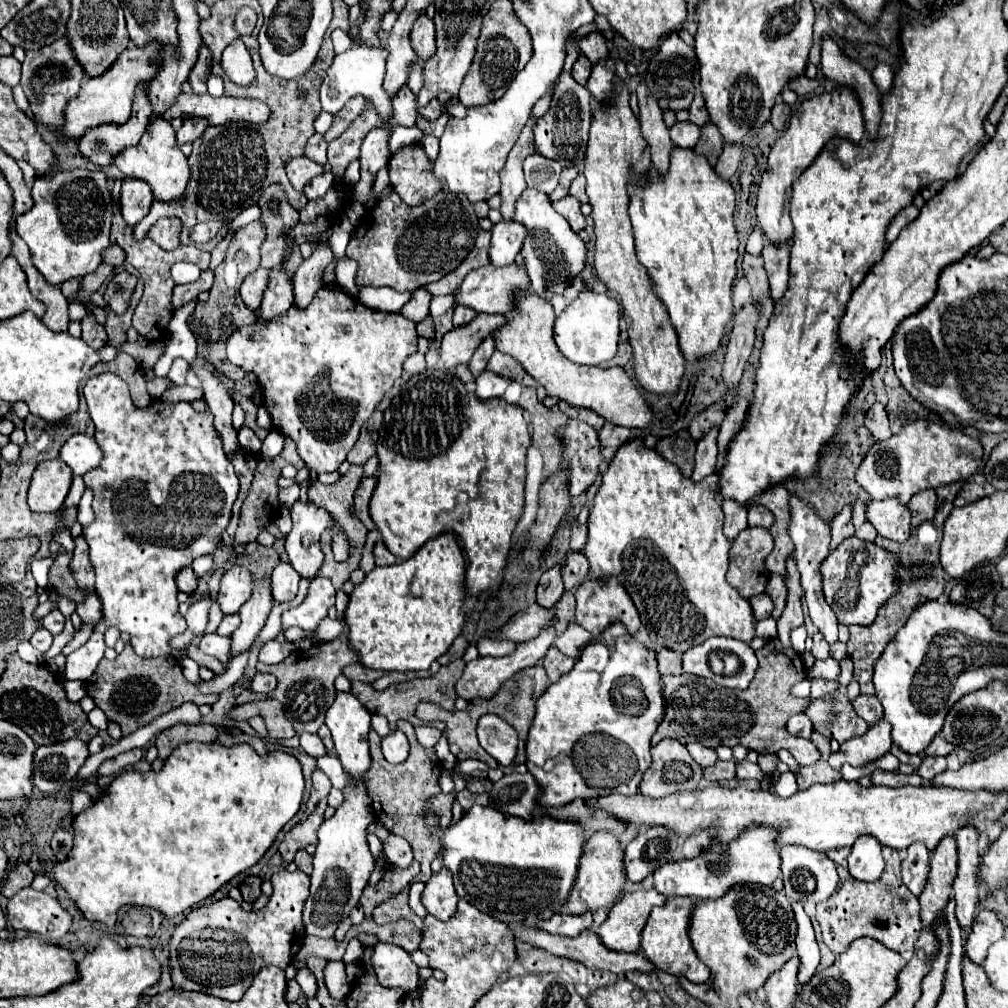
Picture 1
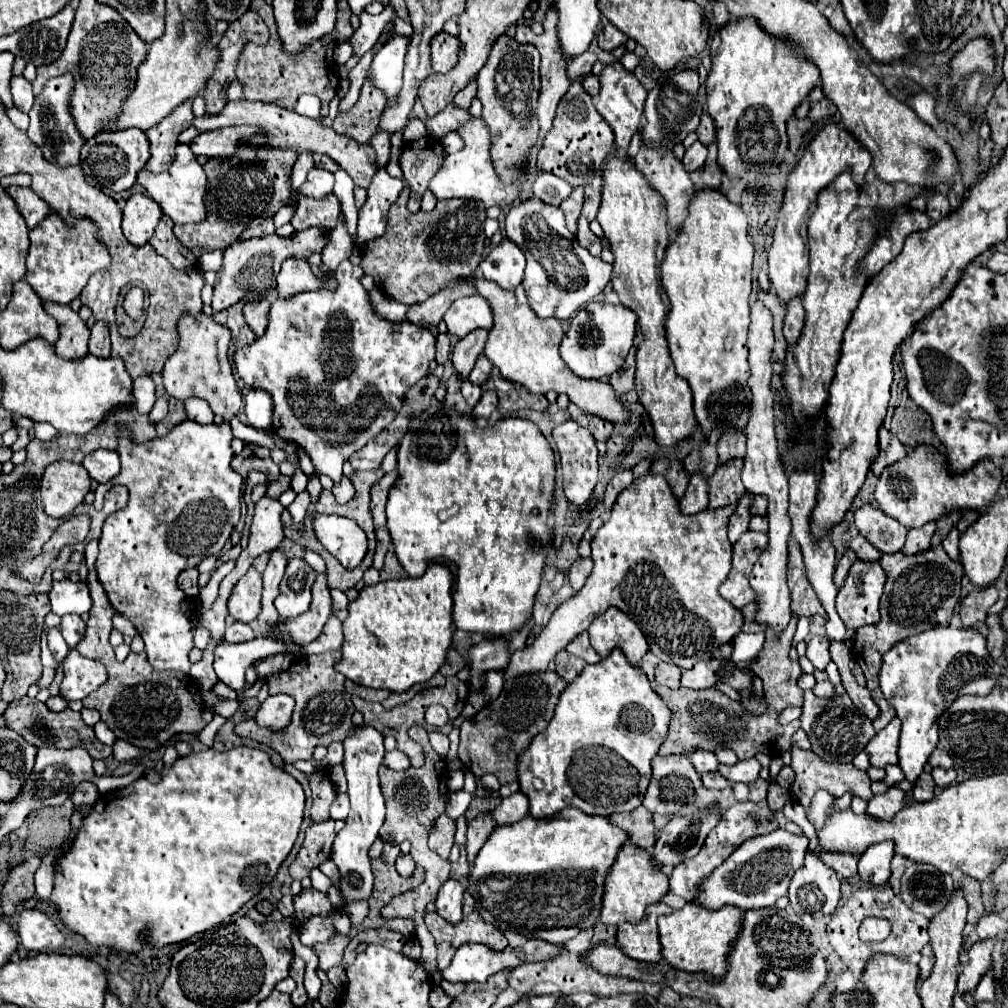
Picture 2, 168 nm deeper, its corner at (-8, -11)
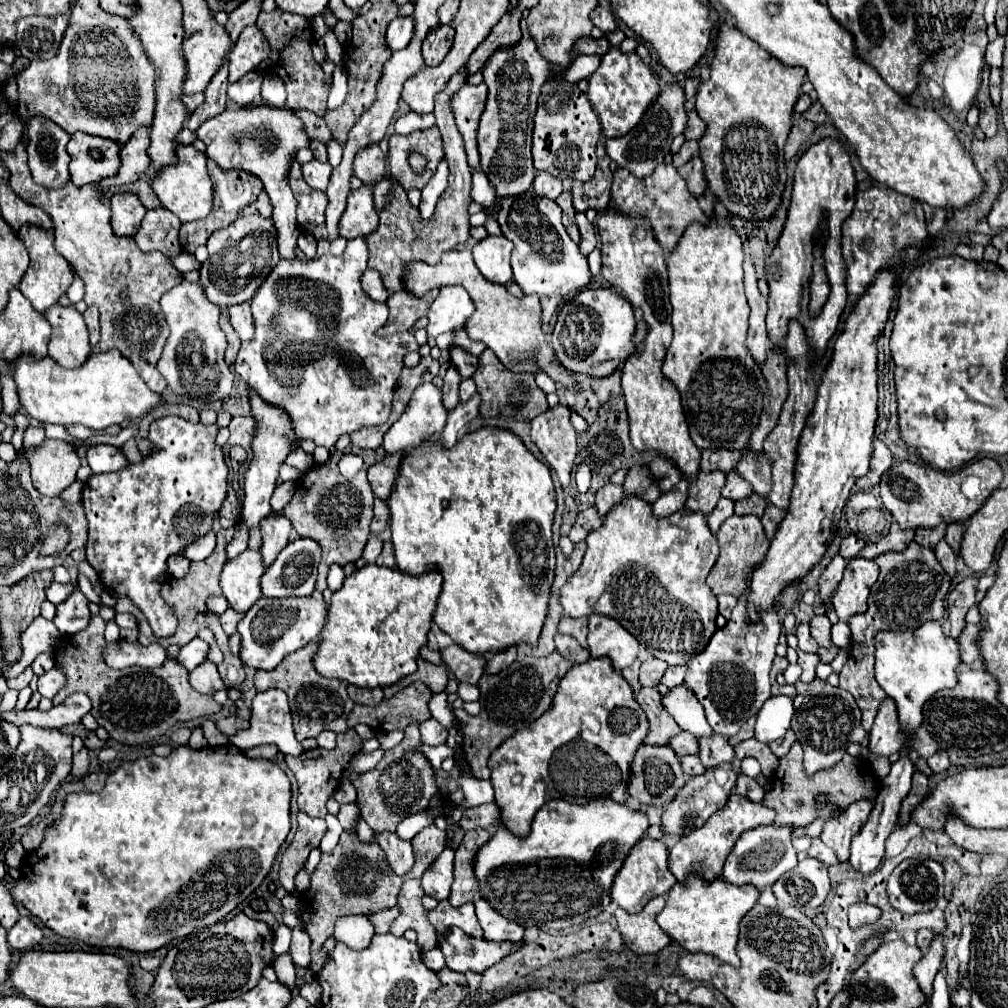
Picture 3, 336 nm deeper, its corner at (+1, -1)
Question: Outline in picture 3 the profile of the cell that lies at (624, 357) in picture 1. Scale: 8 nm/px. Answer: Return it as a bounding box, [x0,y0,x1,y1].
[592,369,622,403]

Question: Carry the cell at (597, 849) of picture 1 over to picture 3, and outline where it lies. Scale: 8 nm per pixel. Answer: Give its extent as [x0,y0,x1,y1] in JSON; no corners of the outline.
[612,839,676,913]

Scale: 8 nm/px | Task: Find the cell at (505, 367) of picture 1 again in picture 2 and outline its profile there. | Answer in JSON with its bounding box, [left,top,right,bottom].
[489,367,549,413]

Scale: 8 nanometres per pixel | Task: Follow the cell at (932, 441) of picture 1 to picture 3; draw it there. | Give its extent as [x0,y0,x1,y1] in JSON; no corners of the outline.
[880,459,1002,529]

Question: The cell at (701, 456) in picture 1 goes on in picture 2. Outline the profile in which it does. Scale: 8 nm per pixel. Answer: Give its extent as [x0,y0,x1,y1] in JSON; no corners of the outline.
[679,475,707,515]

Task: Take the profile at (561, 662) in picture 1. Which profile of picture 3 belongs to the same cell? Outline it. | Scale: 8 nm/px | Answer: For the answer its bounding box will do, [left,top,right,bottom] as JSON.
[554,633,590,663]

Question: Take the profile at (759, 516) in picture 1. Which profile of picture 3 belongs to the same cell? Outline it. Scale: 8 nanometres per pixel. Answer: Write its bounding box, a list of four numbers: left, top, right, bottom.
[734,493,766,517]

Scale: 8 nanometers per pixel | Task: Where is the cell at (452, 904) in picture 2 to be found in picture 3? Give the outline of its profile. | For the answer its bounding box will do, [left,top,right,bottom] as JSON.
[422,847,454,901]

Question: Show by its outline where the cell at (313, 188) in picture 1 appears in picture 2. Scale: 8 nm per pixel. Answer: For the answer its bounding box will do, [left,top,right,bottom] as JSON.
[291,193,341,231]

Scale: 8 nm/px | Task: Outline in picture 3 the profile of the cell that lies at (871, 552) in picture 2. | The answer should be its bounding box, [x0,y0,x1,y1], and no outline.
[840,535,866,561]

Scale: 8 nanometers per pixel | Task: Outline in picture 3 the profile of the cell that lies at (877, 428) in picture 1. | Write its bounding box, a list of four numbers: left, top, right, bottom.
[856,435,894,489]

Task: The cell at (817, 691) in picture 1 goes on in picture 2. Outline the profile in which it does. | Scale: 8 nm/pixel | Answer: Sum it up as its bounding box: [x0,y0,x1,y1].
[813,671,835,697]

